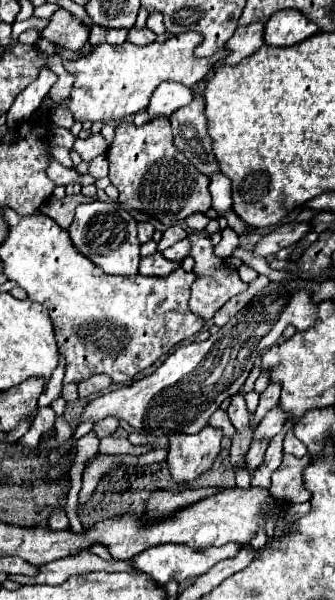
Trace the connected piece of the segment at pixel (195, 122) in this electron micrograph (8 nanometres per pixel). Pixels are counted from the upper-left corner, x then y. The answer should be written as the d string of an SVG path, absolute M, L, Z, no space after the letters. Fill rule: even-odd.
M193 99L187 107L177 109L171 117L175 147L207 177L221 173L213 155L213 141L207 135L203 99Z

